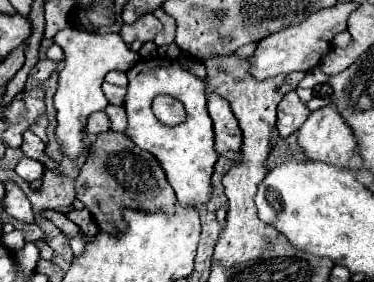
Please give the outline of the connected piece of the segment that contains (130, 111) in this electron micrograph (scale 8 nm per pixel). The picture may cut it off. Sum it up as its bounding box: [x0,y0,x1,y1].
[125,57,219,210]

